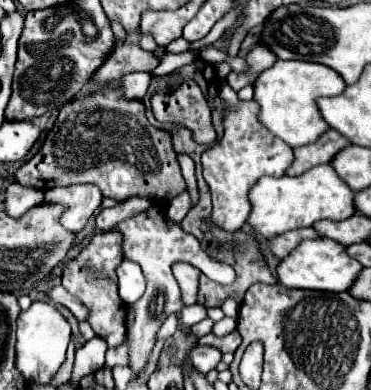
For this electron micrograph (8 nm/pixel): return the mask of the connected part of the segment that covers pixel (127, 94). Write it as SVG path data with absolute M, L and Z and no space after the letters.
M134 72L134 74L126 74L124 78L120 78L118 88L124 90L124 98L132 98L132 100L142 100L142 96L148 90L150 84L150 74L146 72Z

